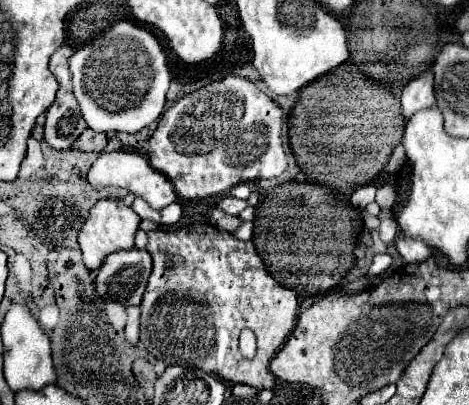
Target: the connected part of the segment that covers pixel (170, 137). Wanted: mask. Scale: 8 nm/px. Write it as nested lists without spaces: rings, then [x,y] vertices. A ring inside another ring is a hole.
[[[226,74],[174,100],[160,116],[148,140],[150,166],[166,174],[184,200],[228,194],[242,182],[276,178],[286,170],[280,128],[282,108],[252,80]]]

